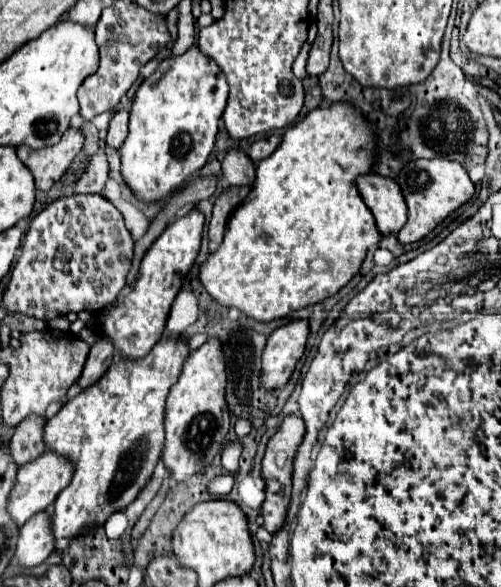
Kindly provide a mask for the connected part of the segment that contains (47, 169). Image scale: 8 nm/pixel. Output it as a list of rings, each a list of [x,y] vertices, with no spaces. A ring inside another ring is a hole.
[[[68,129],[62,135],[62,141],[50,145],[42,151],[30,151],[28,147],[18,147],[18,159],[30,169],[34,175],[34,183],[38,191],[48,191],[70,167],[76,153],[82,149],[84,137],[80,131]]]

